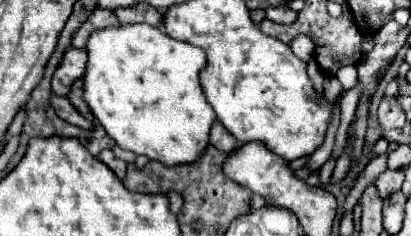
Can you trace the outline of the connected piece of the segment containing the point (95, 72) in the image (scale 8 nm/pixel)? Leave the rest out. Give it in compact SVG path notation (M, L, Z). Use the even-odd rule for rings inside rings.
M148 23L114 25L96 29L86 41L86 71L84 71L84 101L106 133L126 151L146 155L164 165L196 161L208 145L208 131L216 119L198 83L198 71L206 63L206 53L186 41L168 37L162 29Z

